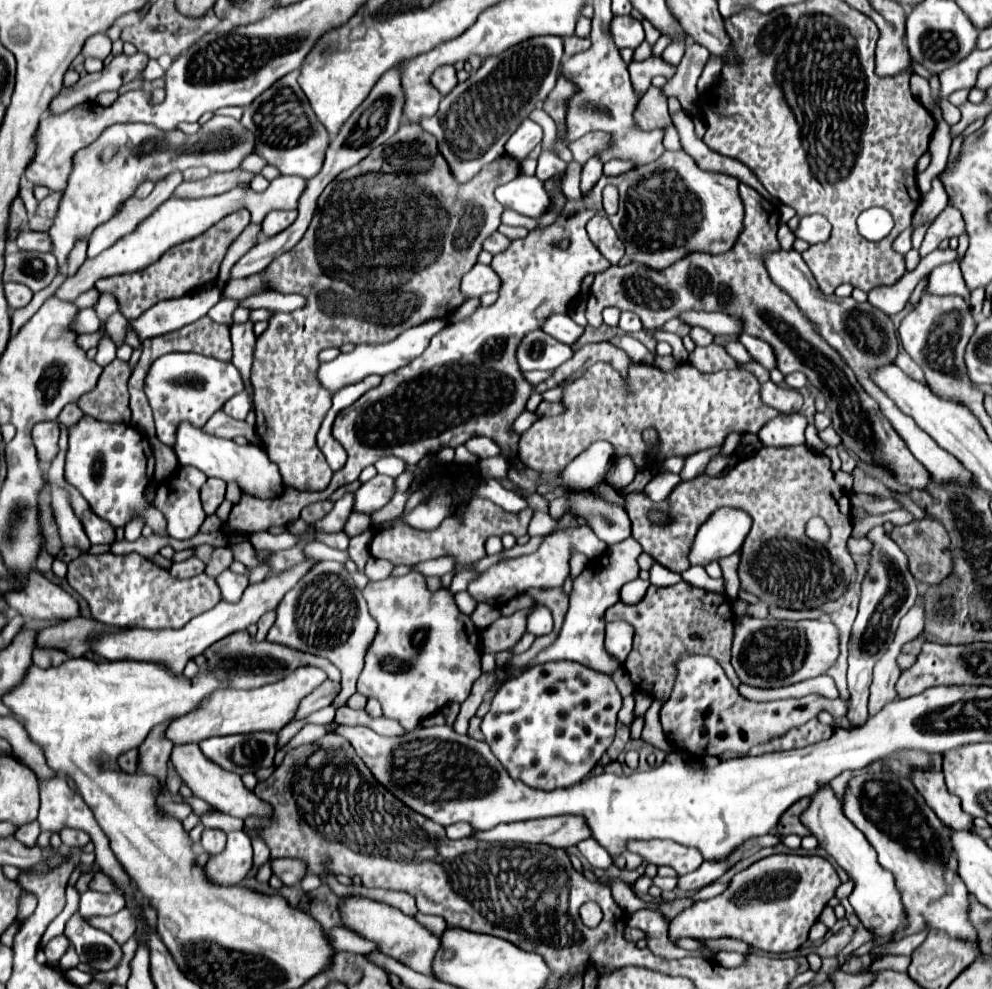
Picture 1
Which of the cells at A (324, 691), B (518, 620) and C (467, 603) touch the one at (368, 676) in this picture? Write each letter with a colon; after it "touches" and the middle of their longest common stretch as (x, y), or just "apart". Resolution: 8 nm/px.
A: apart
B: touches (479, 642)
C: touches (458, 607)

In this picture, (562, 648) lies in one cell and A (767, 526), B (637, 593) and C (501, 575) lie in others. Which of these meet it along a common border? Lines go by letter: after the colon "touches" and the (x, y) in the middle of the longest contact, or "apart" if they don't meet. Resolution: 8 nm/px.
A: touches (638, 542)
B: touches (625, 584)
C: touches (599, 556)

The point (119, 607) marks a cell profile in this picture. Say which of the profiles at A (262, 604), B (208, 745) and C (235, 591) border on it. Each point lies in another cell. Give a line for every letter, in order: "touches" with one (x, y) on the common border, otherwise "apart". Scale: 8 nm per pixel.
A: touches (170, 627)
B: apart
C: touches (218, 588)

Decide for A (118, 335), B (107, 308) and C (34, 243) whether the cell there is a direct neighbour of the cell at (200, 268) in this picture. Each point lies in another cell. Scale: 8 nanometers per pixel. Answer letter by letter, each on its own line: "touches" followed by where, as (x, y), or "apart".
A: touches (124, 315)
B: touches (114, 296)
C: apart

